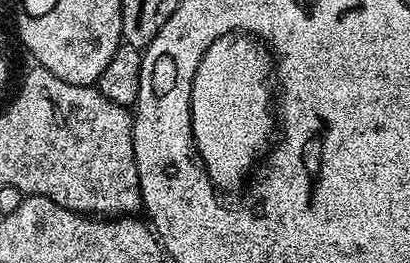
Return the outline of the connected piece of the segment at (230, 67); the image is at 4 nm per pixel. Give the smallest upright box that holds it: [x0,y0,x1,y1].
[190,34,274,190]

